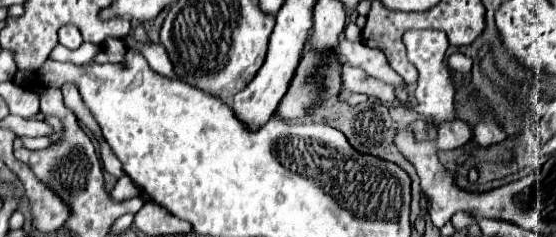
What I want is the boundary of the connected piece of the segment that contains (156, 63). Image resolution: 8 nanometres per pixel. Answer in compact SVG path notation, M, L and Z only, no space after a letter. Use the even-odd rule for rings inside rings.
M129 41L129 47L141 51L155 73L159 73L159 75L163 75L163 77L169 77L169 79L177 79L177 75L175 75L175 71L173 71L173 63L169 61L167 51L165 51L163 45L155 45L155 43L153 43L151 47L139 47L139 45L135 45L135 43Z

